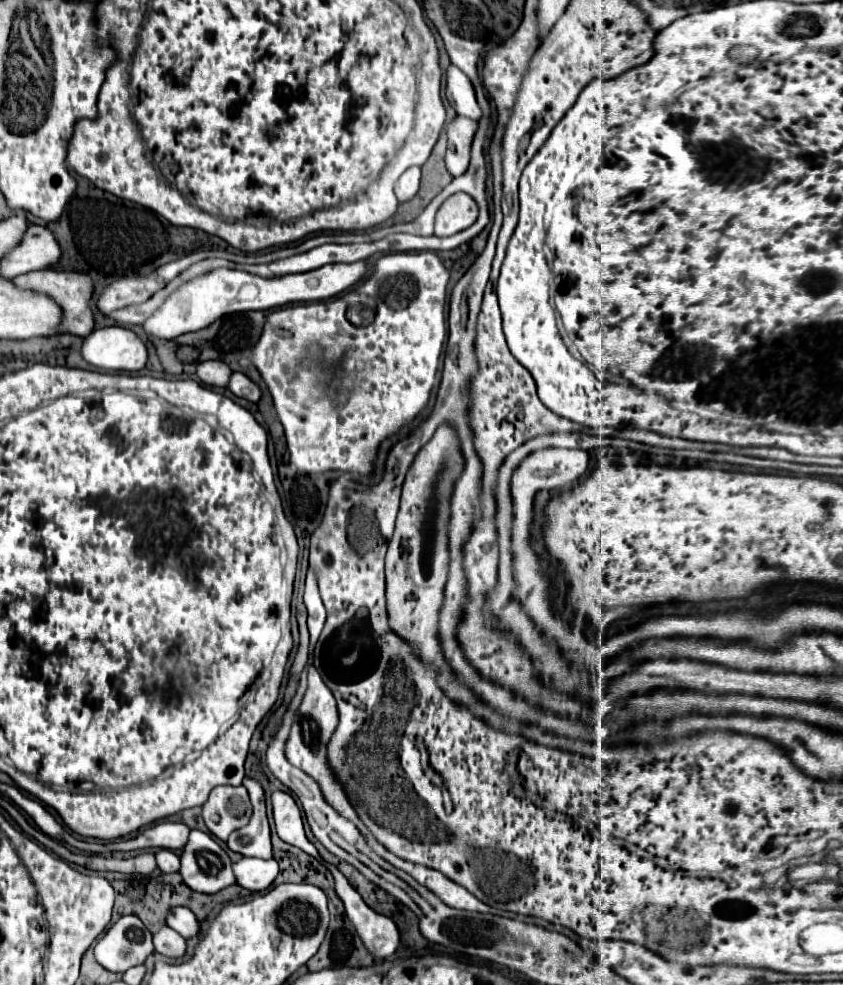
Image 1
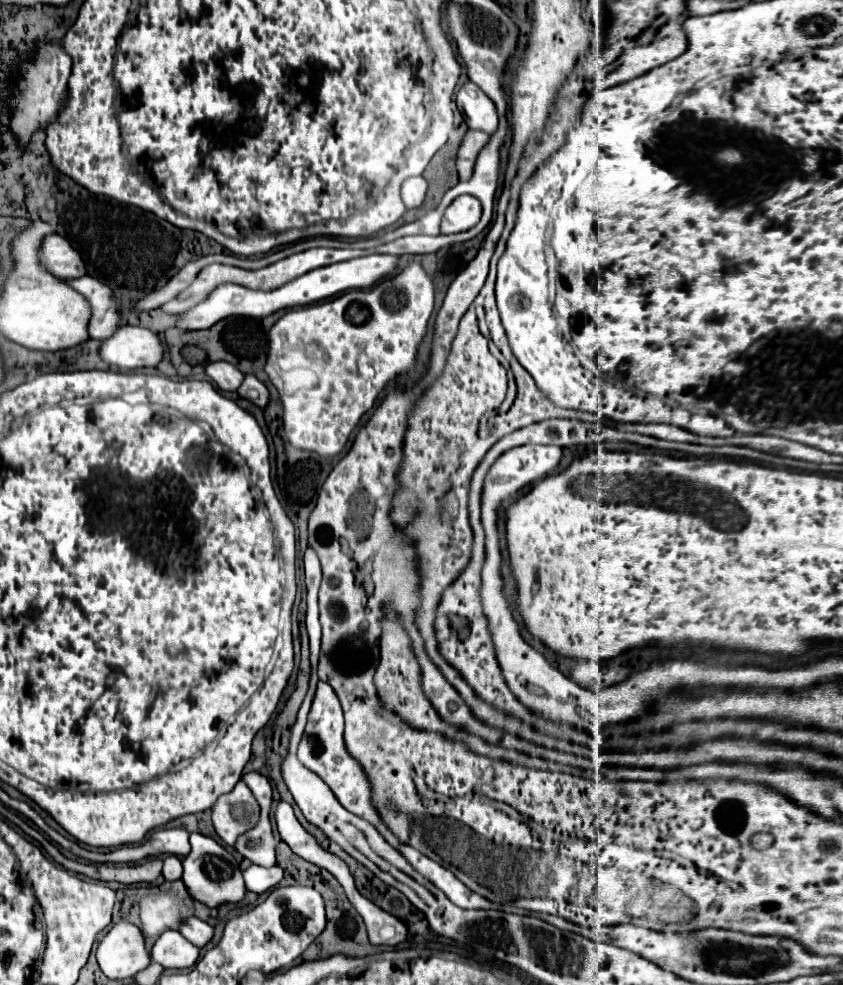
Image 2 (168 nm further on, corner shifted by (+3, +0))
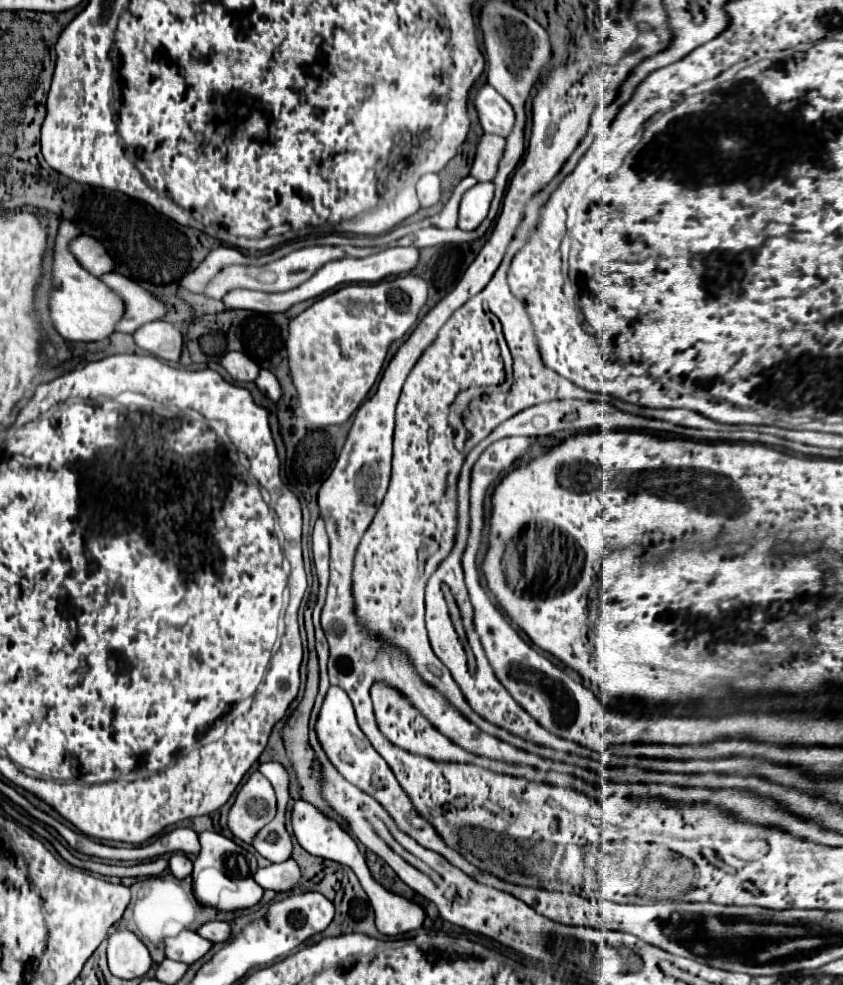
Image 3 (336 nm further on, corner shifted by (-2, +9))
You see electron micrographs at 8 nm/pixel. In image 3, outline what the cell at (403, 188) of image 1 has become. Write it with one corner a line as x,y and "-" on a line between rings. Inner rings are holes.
429,173
429,175
423,175
417,183
417,195
419,195
419,201
423,207
431,207
431,205
437,205
439,199
441,199
441,181
439,181
439,175
435,173

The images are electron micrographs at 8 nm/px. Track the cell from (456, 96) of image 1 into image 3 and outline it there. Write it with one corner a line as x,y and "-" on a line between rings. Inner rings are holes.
481,85
477,89
475,107
485,133
493,133
501,137
507,137
511,133
515,125
515,113
511,105
491,85

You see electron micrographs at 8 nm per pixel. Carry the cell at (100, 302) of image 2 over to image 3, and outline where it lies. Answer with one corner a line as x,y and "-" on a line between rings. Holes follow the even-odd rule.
107,273
105,277
101,277
101,281
105,281
105,285
117,291
127,305
125,317
117,323
117,331
135,333
145,323
163,319
171,309
167,303
153,297
149,291
145,291
135,281
123,277
121,273

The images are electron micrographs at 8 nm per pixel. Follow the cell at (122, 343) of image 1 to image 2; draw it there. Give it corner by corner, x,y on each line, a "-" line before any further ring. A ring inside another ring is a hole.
120,326
100,344
100,358
122,370
154,368
162,360
162,344
158,336
140,326

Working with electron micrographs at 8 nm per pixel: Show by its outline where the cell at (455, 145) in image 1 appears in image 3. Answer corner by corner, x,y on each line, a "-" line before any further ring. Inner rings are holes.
483,135
477,145
477,155
471,167
471,175
477,181
493,181
499,169
499,161
505,151
505,139
497,135

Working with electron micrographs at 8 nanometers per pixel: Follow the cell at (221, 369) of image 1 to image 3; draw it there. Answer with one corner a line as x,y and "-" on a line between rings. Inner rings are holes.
227,353
221,359
221,365
227,369
227,373
235,379
235,381
255,381
259,375
259,367
257,363
253,363
245,353

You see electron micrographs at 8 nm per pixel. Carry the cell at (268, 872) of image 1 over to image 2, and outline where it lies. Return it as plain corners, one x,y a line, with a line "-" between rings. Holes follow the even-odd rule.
248,866
244,872
244,882
246,882
246,888
250,892
256,892
256,894
262,894
274,886
278,886
278,882
282,880
282,868
280,866
272,866
272,868
264,868
264,866

